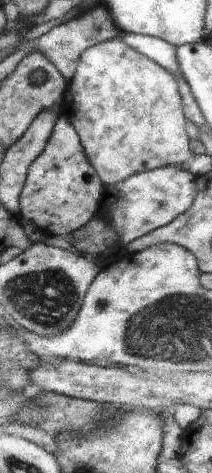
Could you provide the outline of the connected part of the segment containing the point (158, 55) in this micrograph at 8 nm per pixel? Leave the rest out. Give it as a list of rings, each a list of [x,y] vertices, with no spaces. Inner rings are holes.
[[[121,33],[117,36],[117,39],[123,40],[135,52],[141,52],[143,56],[148,56],[165,71],[177,73],[182,77],[175,57],[176,48],[165,42],[165,40],[135,33]]]

